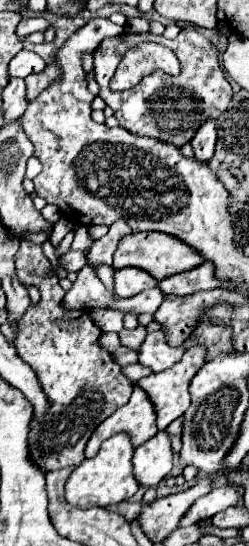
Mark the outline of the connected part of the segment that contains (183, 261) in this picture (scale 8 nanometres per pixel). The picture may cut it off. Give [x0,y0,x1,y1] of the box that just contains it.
[113,232,205,280]

